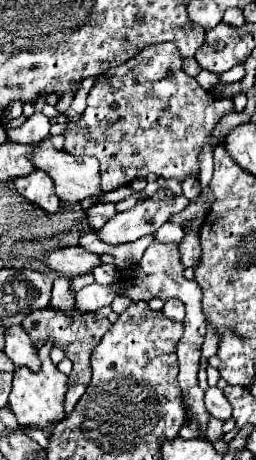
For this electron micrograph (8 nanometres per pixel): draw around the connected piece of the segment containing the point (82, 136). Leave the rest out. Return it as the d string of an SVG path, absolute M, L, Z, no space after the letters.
M159 43L145 47L137 57L109 69L107 75L97 79L89 91L83 119L79 123L69 123L65 133L65 151L71 155L93 155L99 161L103 193L125 187L135 179L147 177L149 173L183 183L187 177L197 177L199 151L209 143L219 119L233 111L233 99L217 97L215 93L201 89L199 83L181 69L181 55L173 43Z

